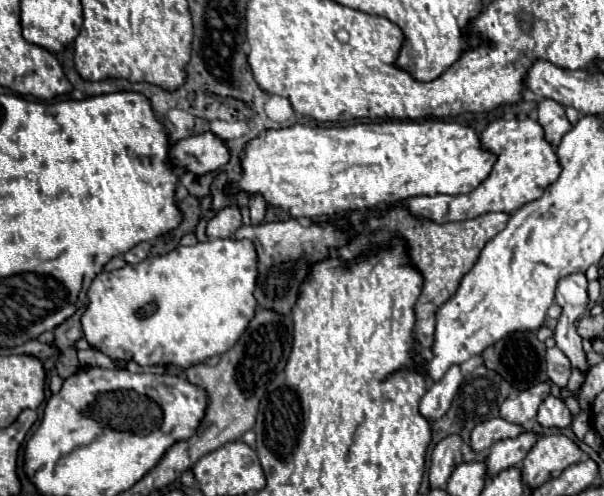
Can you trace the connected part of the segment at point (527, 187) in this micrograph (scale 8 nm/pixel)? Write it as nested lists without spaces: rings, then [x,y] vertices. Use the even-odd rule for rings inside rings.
[[[498,119],[490,123],[482,133],[482,145],[498,155],[488,179],[484,179],[474,191],[466,195],[434,195],[434,197],[412,197],[402,201],[412,215],[432,219],[436,223],[464,221],[490,211],[512,213],[524,203],[530,203],[546,191],[562,173],[562,165],[556,155],[556,147],[544,139],[544,129],[536,119]]]

